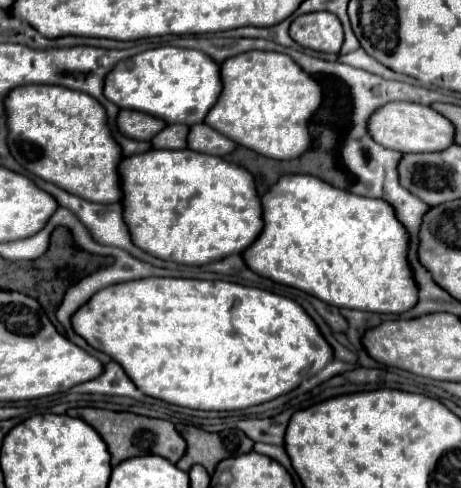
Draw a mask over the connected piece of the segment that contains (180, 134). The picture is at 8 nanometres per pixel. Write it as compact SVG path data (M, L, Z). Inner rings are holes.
M170 124L168 128L160 130L152 138L152 148L186 148L186 136L188 136L188 126L184 124Z

